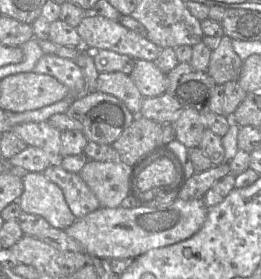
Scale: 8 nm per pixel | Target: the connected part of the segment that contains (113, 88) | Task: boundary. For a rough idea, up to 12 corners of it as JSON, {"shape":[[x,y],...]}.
{"shape":[[100,73],[96,90],[118,98],[134,115],[144,97],[129,75]]}

